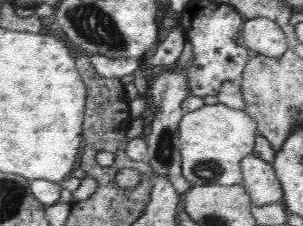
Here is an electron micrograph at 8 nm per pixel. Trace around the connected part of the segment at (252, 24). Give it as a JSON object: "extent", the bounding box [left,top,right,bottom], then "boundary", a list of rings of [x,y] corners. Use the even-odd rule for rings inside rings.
{"extent":[239,16,286,58],"boundary":[[[265,16],[245,19],[239,38],[250,53],[279,58],[286,51],[286,34],[274,20]]]}

